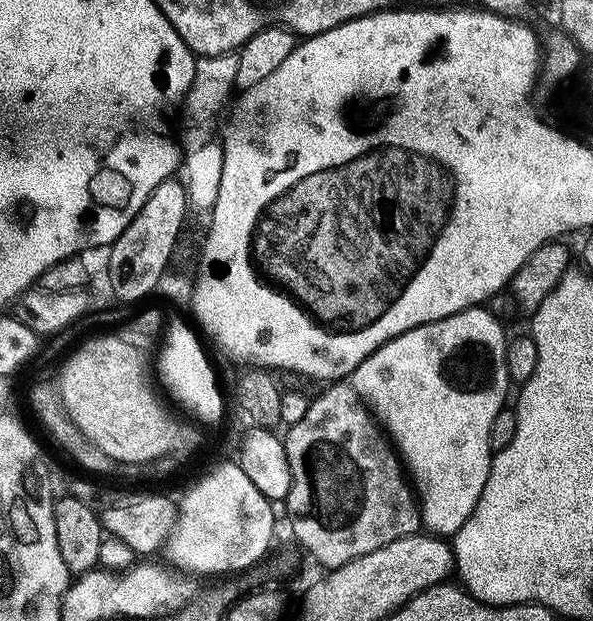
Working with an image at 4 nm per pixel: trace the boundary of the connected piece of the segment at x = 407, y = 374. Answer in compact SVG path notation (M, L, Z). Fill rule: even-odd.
M475 305L465 311L420 325L389 339L348 377L354 392L370 408L396 448L416 492L420 504L422 527L438 537L452 537L468 521L484 485L488 481L492 452L492 421L507 406L506 390L512 387L506 372L508 334L502 323L487 308Z

